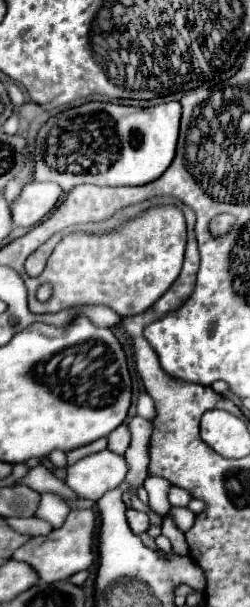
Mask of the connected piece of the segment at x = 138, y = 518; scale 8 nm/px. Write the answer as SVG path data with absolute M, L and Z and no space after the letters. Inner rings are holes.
M130 509L126 515L128 515L128 523L130 523L130 527L132 527L134 533L142 533L142 531L146 531L146 529L150 527L150 517L148 517L148 513Z

